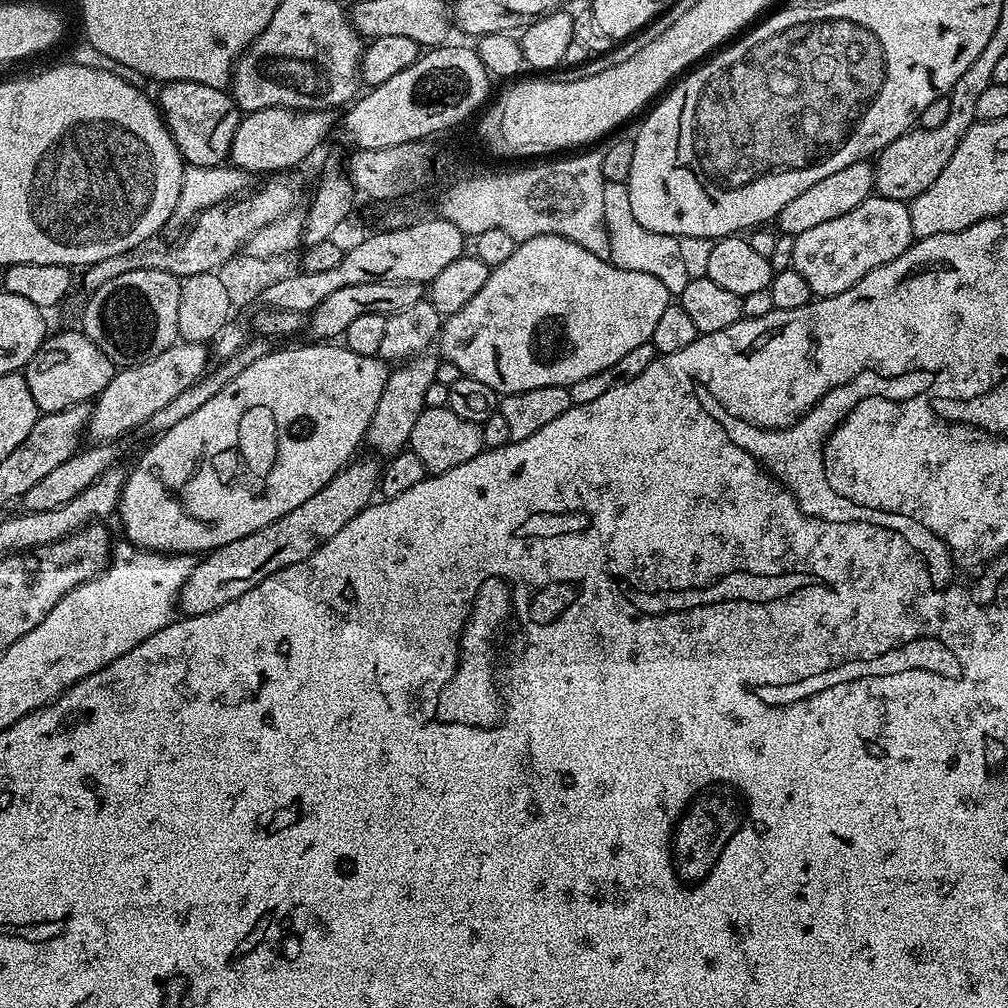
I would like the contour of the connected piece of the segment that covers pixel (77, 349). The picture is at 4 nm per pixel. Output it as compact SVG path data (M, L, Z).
M83 330L76 332L56 332L42 342L42 346L30 358L30 362L22 370L26 386L30 386L30 394L41 413L66 410L75 404L88 404L95 401L106 386L117 374L116 365L90 342Z

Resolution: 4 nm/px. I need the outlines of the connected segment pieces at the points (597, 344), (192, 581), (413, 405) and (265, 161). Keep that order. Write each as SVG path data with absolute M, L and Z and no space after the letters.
M538 234L538 238L519 241L514 254L510 254L506 262L489 271L486 286L482 286L482 290L478 290L478 294L474 294L474 298L470 298L470 302L462 306L462 310L458 310L441 323L438 337L438 348L440 344L441 352L439 355L454 362L461 376L478 378L478 382L490 386L490 390L494 390L501 397L526 390L538 390L538 386L571 386L582 378L590 378L590 374L598 374L598 370L606 370L606 366L614 366L614 362L618 362L618 358L623 358L625 354L630 354L630 350L649 343L654 334L654 325L667 310L669 303L670 294L666 286L662 286L662 282L658 282L658 278L654 278L651 274L638 274L638 270L622 270L614 266L611 260L603 260L598 258L598 254L590 254L586 246L578 246L578 242L570 242L570 238L560 238L554 234Z
M360 459L345 464L314 498L306 498L302 506L290 510L290 514L282 514L278 522L270 522L270 526L262 526L262 530L254 530L254 534L246 534L238 542L226 542L226 546L197 559L180 591L178 604L183 615L210 614L210 610L218 610L218 606L226 606L226 602L234 602L234 598L242 598L242 594L254 590L262 578L270 578L270 574L278 574L278 570L310 558L314 550L330 542L350 518L373 503L380 487L381 461Z
M416 356L405 362L401 368L393 367L388 374L388 381L382 390L382 398L378 398L378 406L374 406L374 418L370 418L370 426L366 437L367 447L372 447L377 457L387 458L405 451L410 430L414 430L414 422L418 422L418 414L424 412L426 389L436 380L437 357Z
M263 108L241 115L232 143L231 167L240 168L249 174L284 174L296 170L292 168L298 167L331 134L335 124L337 127L337 113L326 108Z

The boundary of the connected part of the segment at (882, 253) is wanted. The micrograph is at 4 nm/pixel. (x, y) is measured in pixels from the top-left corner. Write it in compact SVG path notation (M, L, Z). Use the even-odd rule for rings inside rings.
M873 194L847 214L798 234L794 240L792 267L806 278L813 297L833 296L850 290L870 270L878 270L878 266L898 258L913 243L909 205L903 200Z

